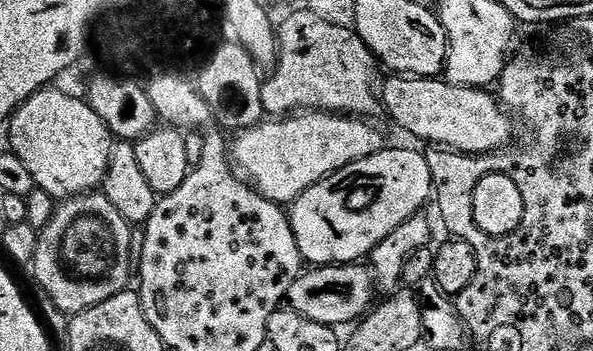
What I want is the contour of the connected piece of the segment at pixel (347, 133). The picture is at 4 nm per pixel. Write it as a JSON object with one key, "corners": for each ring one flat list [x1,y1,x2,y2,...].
{"corners":[[328,111,277,117,240,132,234,143,232,140,231,159,236,170,260,195,273,203,289,205,319,180,383,150,384,137,369,123,372,122,361,117]]}

